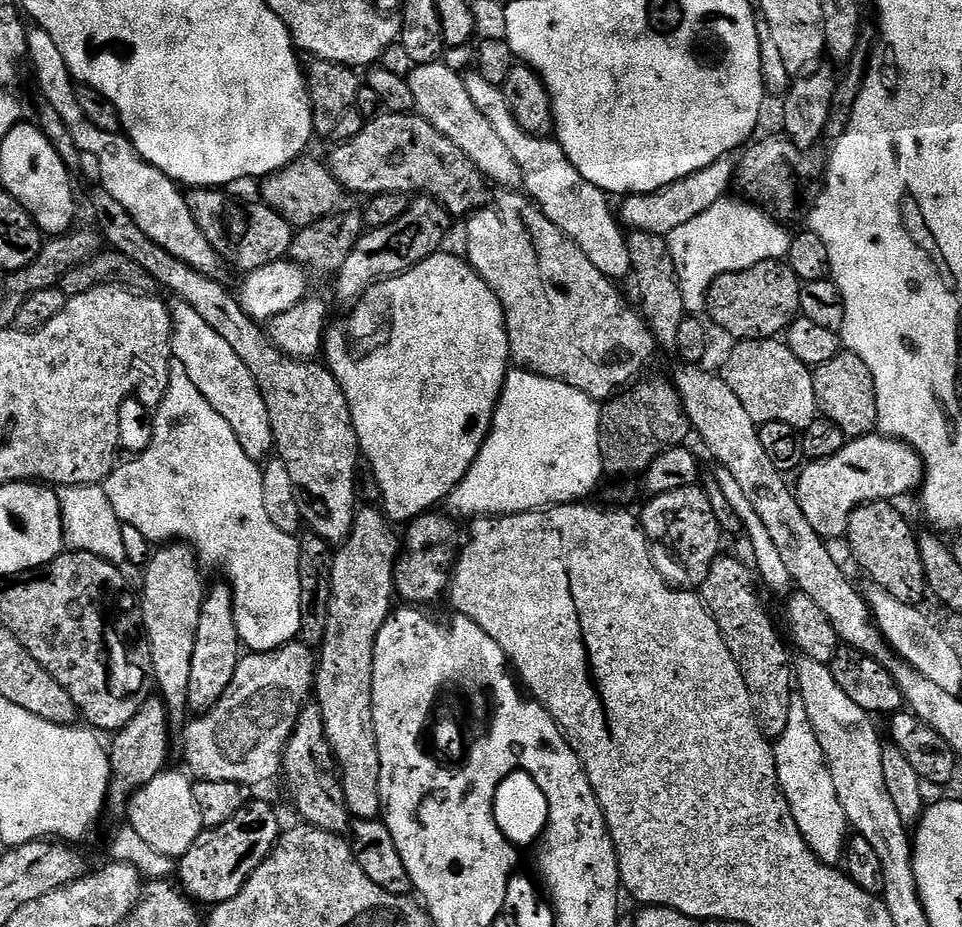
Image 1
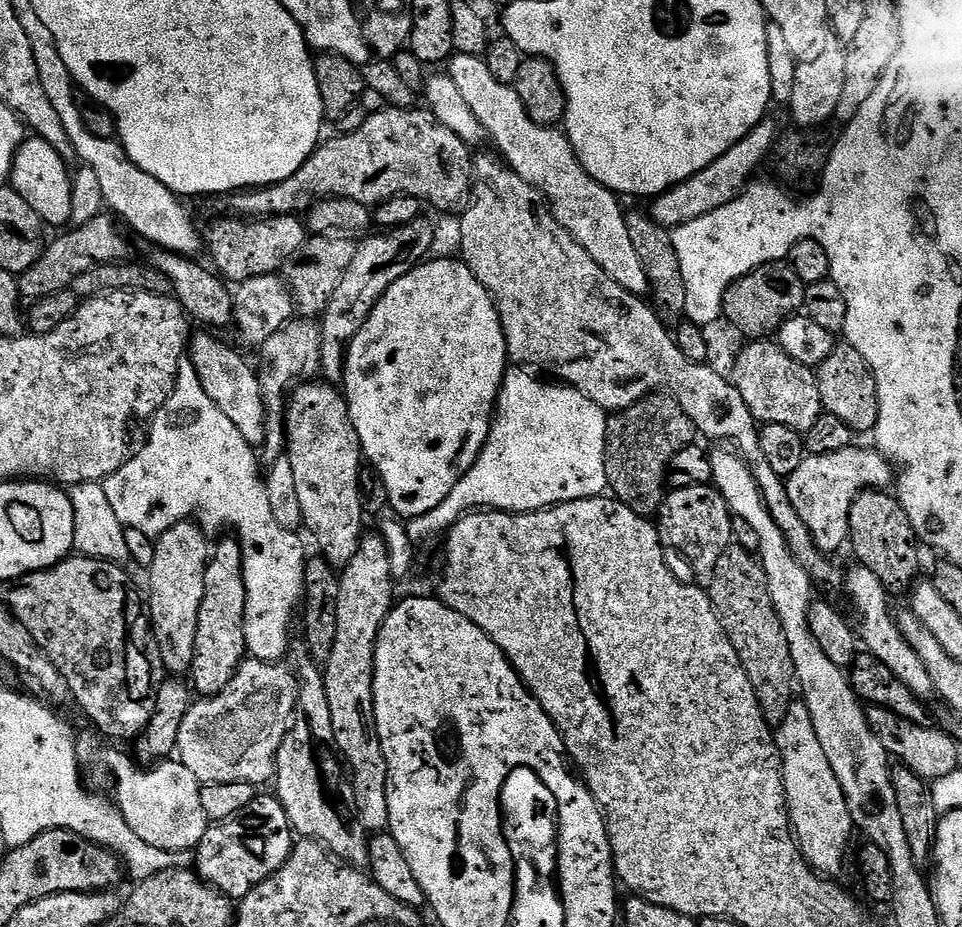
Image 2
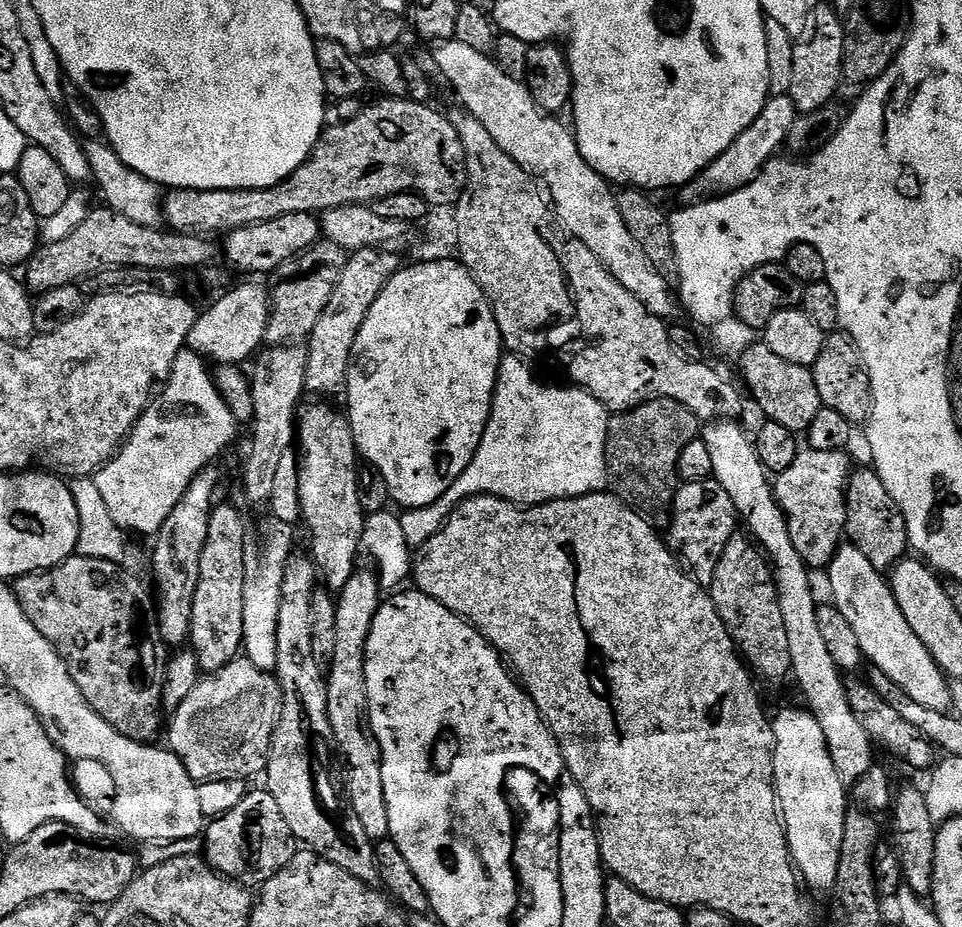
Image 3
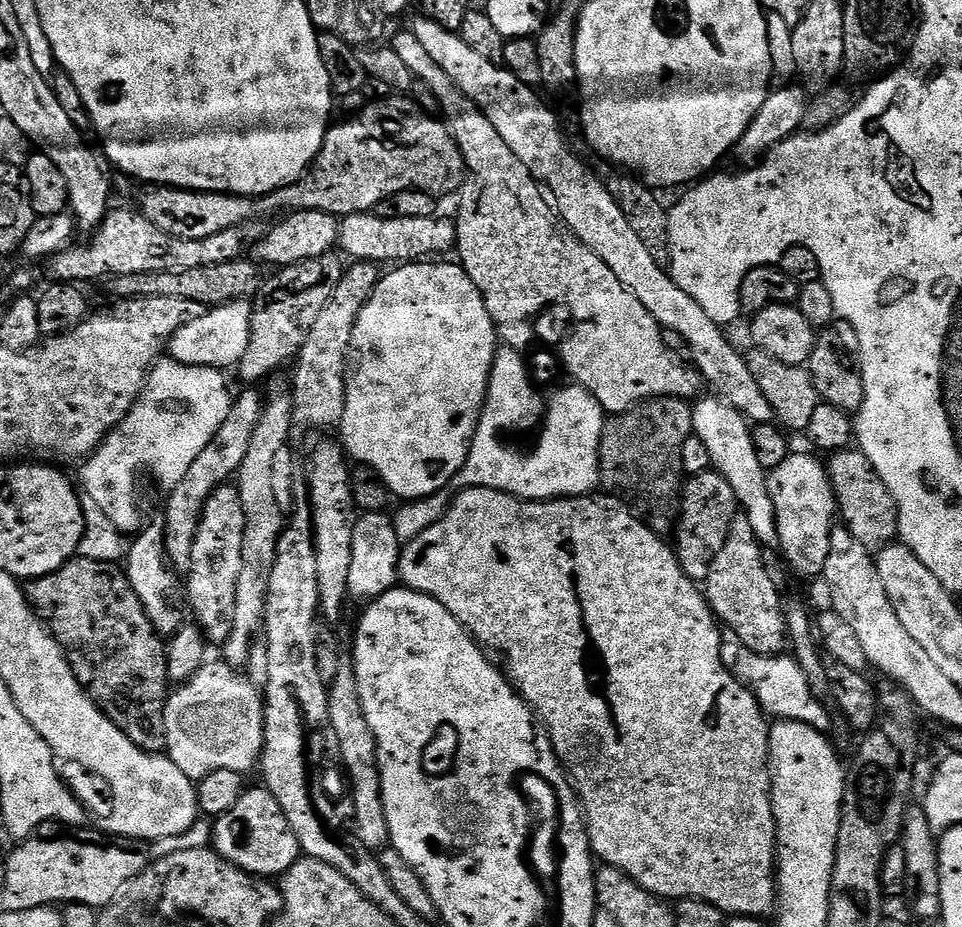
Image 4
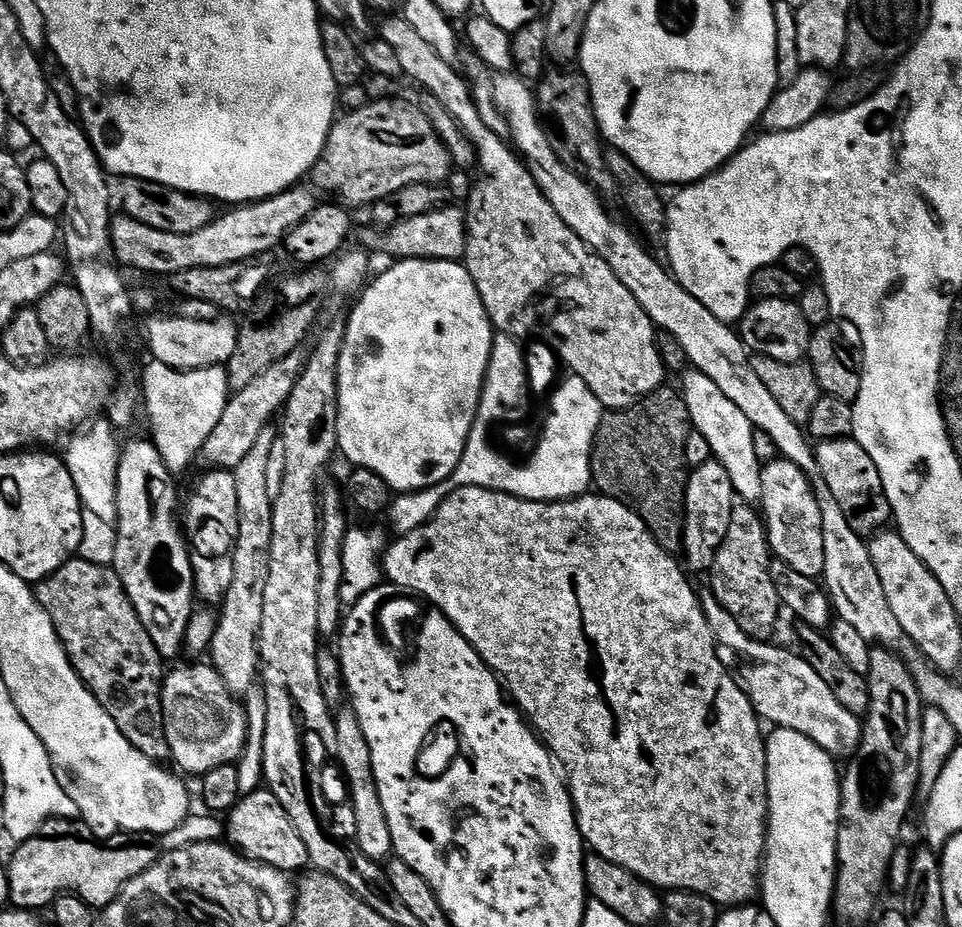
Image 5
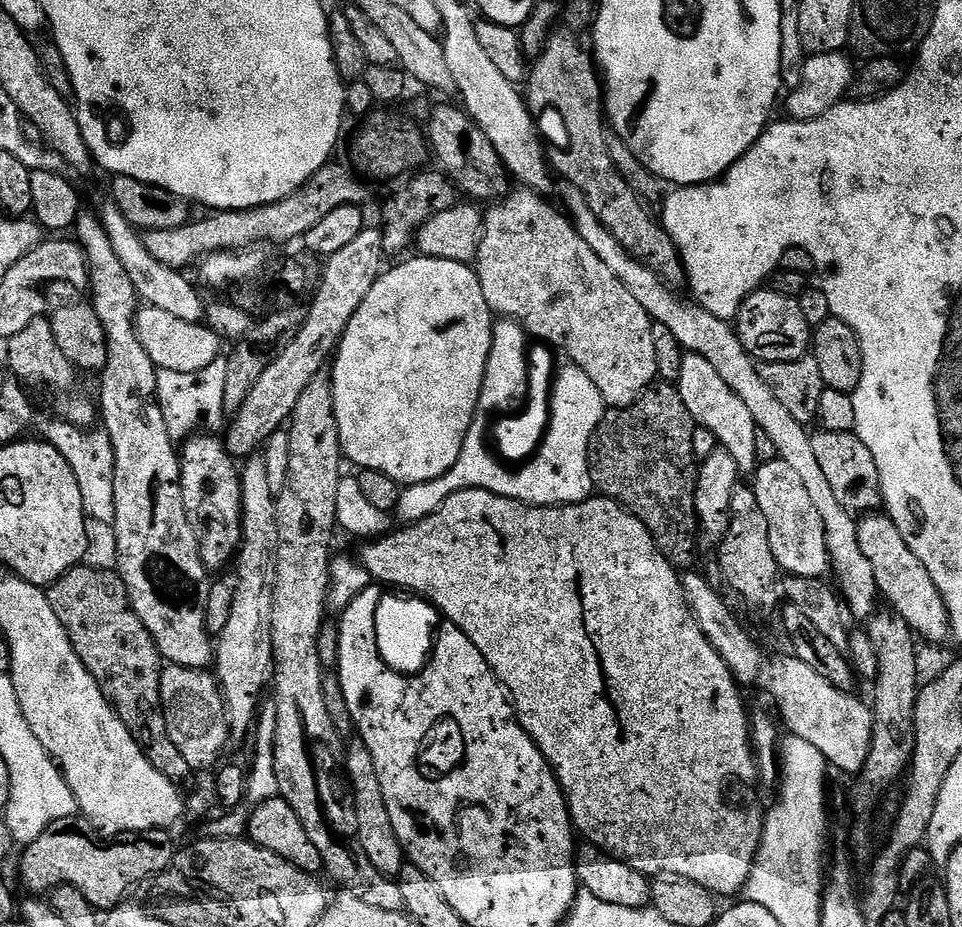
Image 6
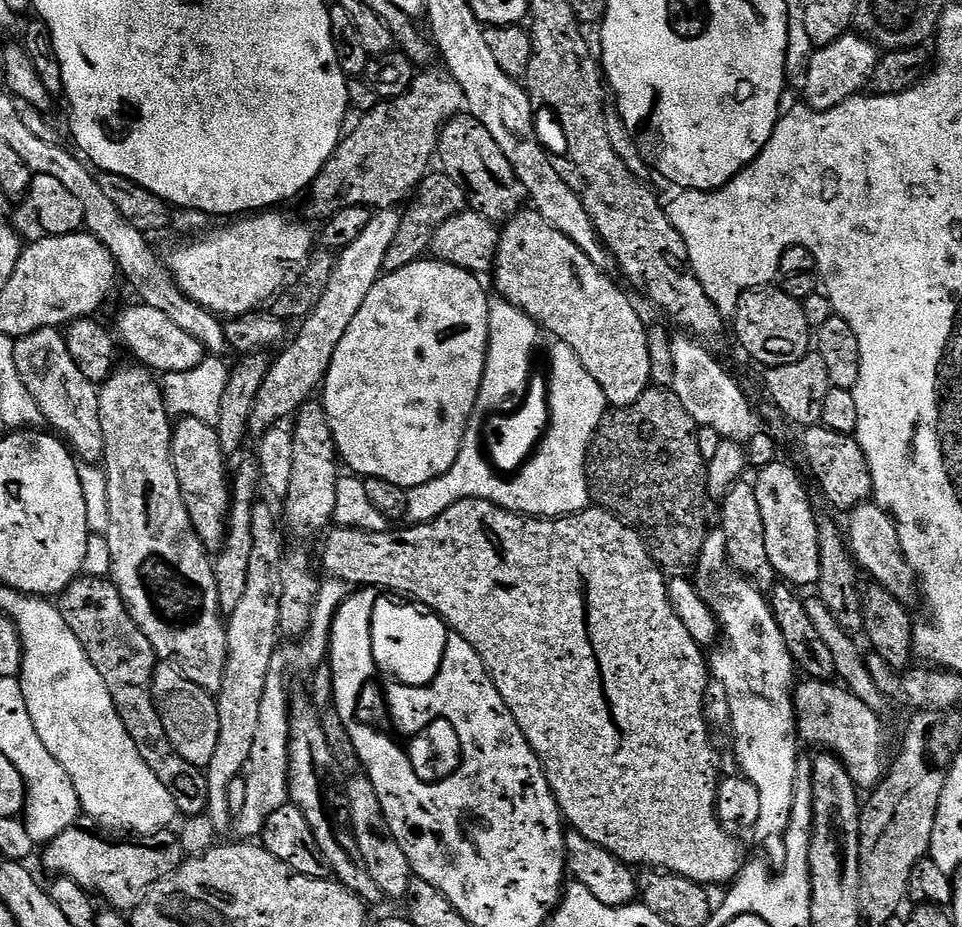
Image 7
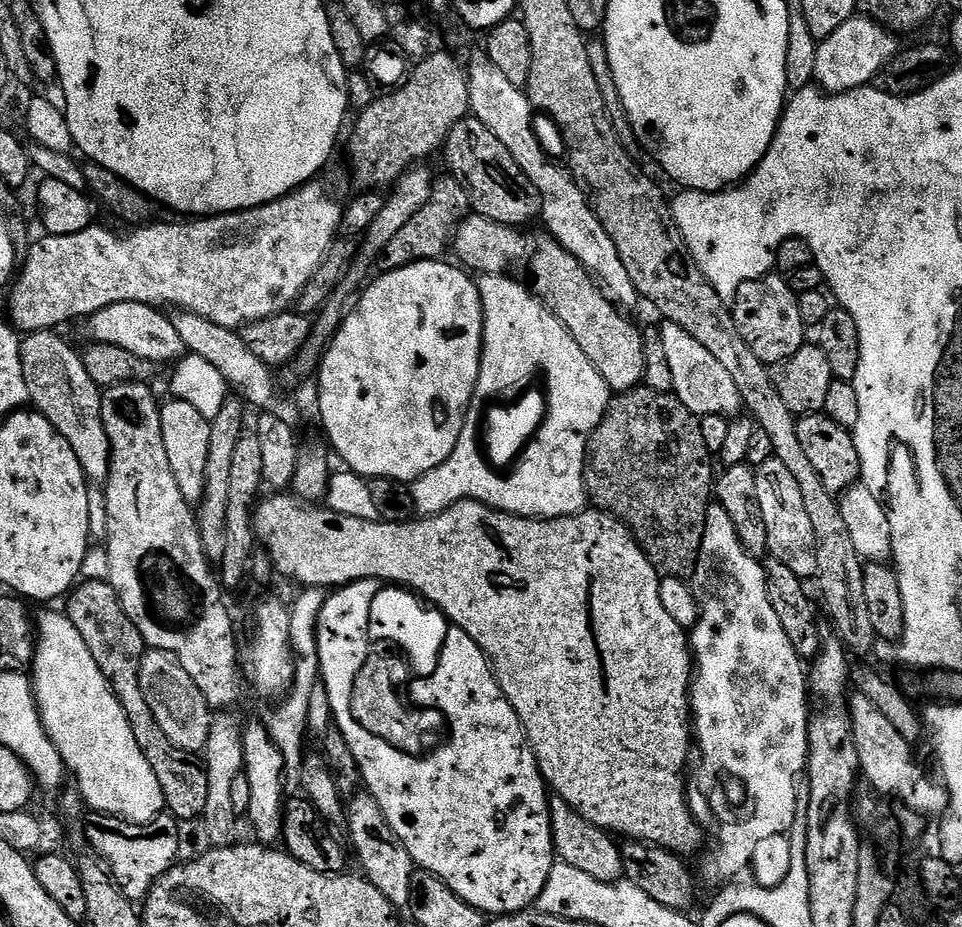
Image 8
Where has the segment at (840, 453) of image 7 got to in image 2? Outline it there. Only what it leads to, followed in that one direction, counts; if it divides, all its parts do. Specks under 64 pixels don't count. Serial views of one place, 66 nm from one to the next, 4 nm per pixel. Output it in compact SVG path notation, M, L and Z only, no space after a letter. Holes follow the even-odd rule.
M869 490L859 492L850 506L850 526L848 527L850 549L855 559L866 565L884 583L885 588L907 589L917 579L920 556L916 553L918 541L916 532L906 518L900 501L888 490Z

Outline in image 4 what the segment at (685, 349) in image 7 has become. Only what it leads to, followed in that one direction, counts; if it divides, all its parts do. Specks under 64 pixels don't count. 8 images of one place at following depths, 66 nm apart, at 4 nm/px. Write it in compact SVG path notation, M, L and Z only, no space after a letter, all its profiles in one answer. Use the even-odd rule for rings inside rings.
M704 399L695 401L692 409L692 431L698 438L702 438L702 443L712 459L712 468L719 472L722 478L726 478L726 482L730 482L730 490L734 490L739 511L748 519L750 526L754 526L754 534L760 539L761 545L775 545L778 539L774 502L770 498L766 471L758 462L754 450L753 429L744 415L727 400Z

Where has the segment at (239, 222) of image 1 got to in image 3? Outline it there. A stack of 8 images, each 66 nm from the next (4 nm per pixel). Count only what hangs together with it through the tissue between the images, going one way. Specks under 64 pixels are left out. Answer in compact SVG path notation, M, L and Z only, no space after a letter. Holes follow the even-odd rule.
M295 212L270 222L262 222L245 228L235 228L223 237L222 256L228 259L229 269L237 268L240 272L265 272L271 274L282 262L300 255L321 239L320 221L313 213Z

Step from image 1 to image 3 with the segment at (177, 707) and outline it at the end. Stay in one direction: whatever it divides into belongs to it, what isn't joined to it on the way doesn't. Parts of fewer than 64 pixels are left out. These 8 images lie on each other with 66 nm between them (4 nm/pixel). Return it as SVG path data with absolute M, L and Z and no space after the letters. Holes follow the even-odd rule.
M209 466L204 468L193 480L190 482L190 486L184 492L183 498L178 502L178 506L174 506L174 510L170 510L170 518L166 518L166 522L162 522L159 532L155 533L154 541L156 545L153 546L152 552L150 548L150 572L156 575L156 592L154 588L154 596L160 599L160 620L158 616L158 631L160 639L165 645L176 644L172 646L184 646L189 643L192 631L190 630L190 622L192 621L192 611L194 610L194 590L198 590L198 570L200 569L200 563L202 562L202 546L206 544L206 530L208 529L208 523L210 522L210 514L214 507L214 499L212 495L216 492L216 486L220 482L220 472L216 469L216 466Z

